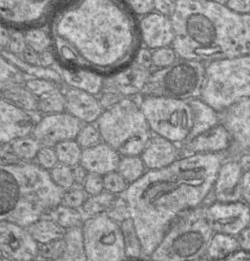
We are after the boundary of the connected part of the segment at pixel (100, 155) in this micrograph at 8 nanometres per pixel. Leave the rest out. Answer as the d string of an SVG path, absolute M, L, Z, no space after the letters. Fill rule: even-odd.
M105 142L84 148L81 153L79 165L87 172L101 176L116 171L122 156Z

